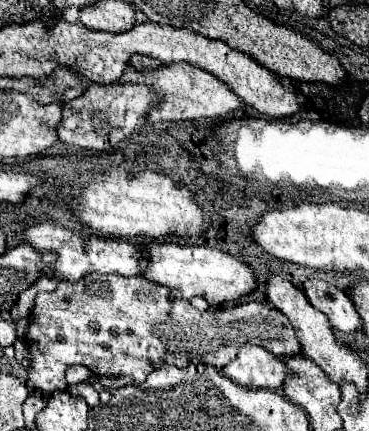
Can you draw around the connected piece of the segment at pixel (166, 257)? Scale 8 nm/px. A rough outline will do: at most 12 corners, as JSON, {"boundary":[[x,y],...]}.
{"boundary":[[149,243],[149,281],[209,305],[257,289],[253,269],[209,245]]}

